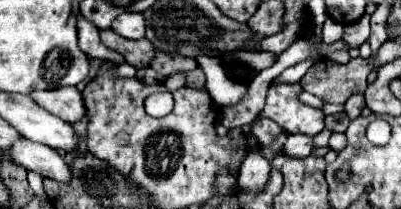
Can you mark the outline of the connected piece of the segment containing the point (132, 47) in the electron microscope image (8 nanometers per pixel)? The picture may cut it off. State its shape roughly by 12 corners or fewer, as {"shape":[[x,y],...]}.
{"shape":[[101,30],[101,42],[135,68],[147,68],[155,48],[147,38],[125,40]]}

